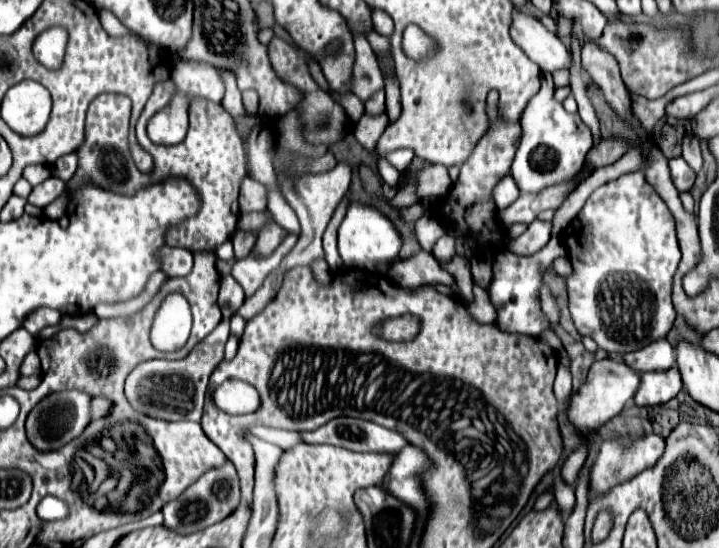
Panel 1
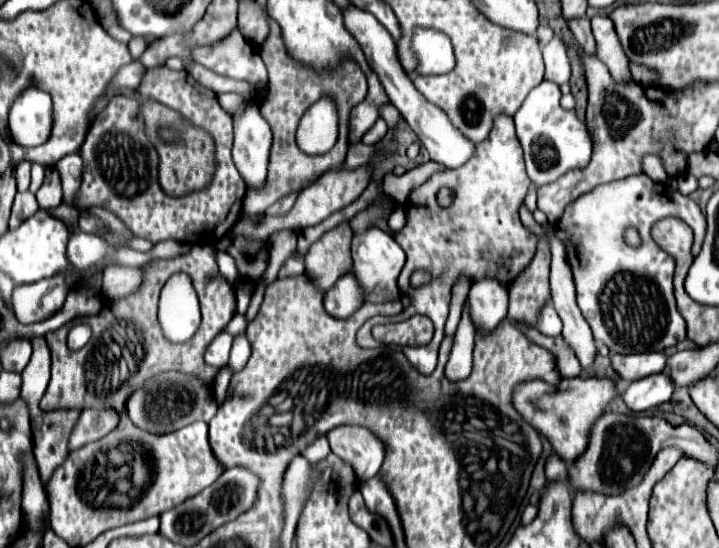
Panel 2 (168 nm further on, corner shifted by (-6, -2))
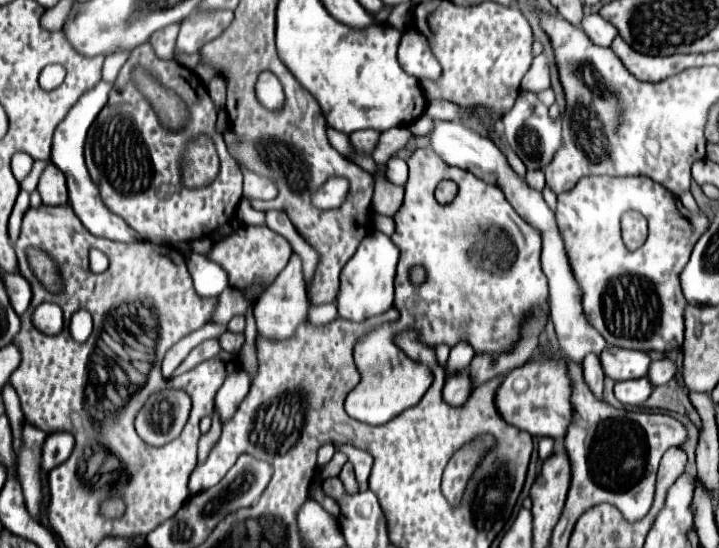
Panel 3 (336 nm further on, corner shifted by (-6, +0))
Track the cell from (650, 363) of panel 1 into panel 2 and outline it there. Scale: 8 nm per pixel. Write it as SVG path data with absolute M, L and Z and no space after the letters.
M637 353L637 355L611 355L611 367L623 381L635 381L651 373L661 373L667 365L663 353Z

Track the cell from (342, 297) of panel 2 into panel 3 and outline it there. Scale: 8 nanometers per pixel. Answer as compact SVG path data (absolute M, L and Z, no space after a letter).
M323 303L323 305L311 305L309 307L309 319L313 325L327 325L337 317L337 303Z

